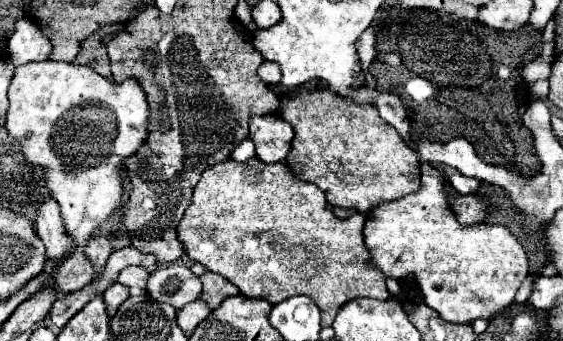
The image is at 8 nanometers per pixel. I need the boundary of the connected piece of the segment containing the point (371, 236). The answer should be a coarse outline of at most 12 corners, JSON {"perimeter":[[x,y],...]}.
{"perimeter":[[446,179],[370,211],[384,277],[444,321],[506,311],[528,257],[504,225],[460,225]]}

